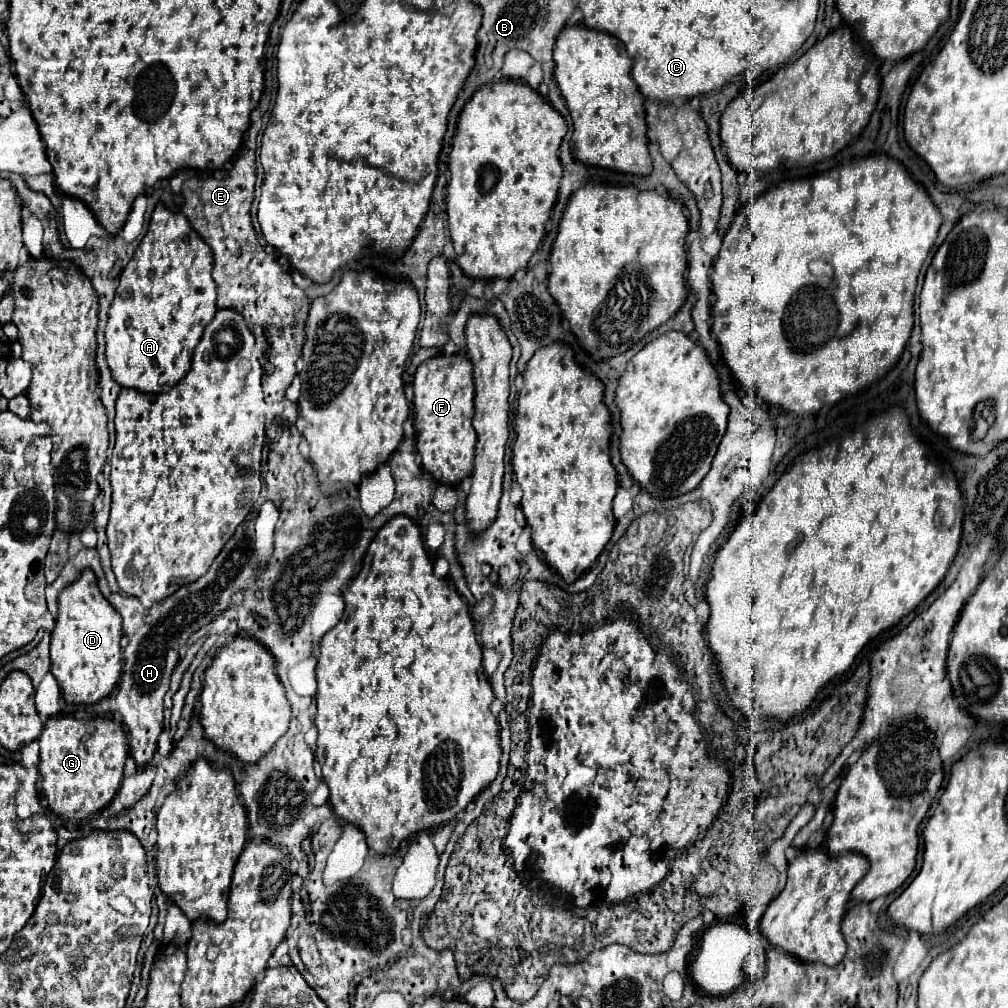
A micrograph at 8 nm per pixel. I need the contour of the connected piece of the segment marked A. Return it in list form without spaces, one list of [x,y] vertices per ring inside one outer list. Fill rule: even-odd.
[[[156,204],[152,220],[150,220],[150,228],[148,228],[146,236],[142,238],[140,246],[136,248],[132,260],[128,262],[128,266],[120,274],[120,284],[118,284],[118,290],[116,290],[116,298],[114,298],[114,302],[112,302],[110,310],[108,310],[108,324],[106,324],[106,334],[104,334],[106,336],[106,362],[110,366],[112,378],[122,388],[134,388],[134,390],[144,392],[144,394],[158,394],[162,390],[162,386],[176,386],[184,378],[184,374],[190,370],[192,354],[194,354],[196,344],[202,338],[204,326],[208,326],[212,322],[214,314],[216,314],[216,284],[214,284],[214,278],[212,278],[212,252],[198,238],[200,236],[190,228],[190,222],[182,214],[170,212],[168,208],[164,208],[164,204]]]

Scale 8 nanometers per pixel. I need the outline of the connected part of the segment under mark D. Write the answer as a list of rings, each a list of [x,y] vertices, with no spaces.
[[[84,570],[72,586],[62,590],[58,606],[60,610],[50,640],[50,672],[68,704],[96,704],[112,694],[122,676],[122,618],[100,594],[92,570]]]

